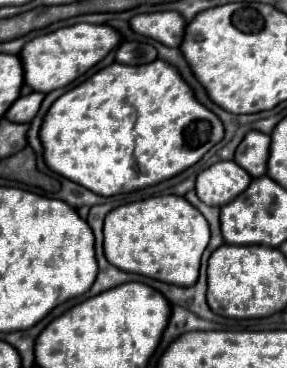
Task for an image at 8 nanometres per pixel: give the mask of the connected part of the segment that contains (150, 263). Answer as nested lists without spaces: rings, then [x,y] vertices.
[[[174,194],[118,206],[104,218],[104,252],[110,264],[176,286],[192,286],[198,280],[200,258],[208,242],[206,218],[186,198]]]

